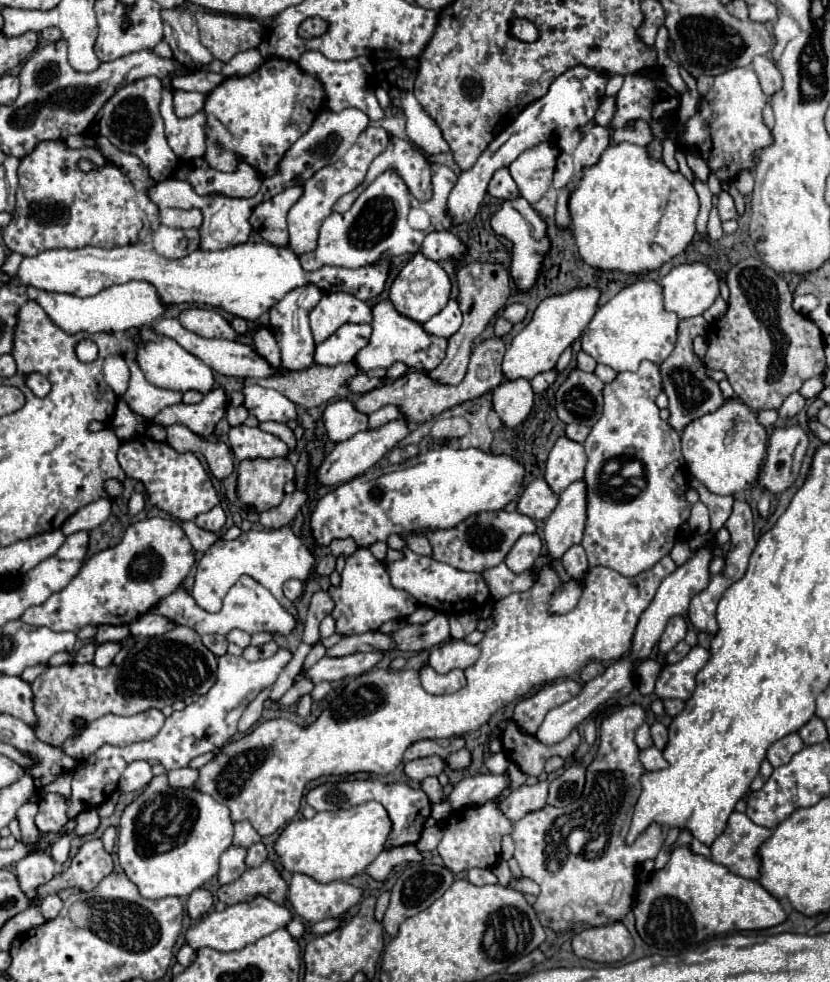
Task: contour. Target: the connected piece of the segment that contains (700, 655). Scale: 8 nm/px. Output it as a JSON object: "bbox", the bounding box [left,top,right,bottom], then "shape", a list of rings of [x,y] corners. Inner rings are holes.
{"bbox":[655,646,709,700],"shape":[[[693,646],[691,652],[677,664],[665,664],[655,684],[655,694],[661,700],[677,698],[689,700],[695,690],[695,676],[709,660],[709,652],[701,646]]]}

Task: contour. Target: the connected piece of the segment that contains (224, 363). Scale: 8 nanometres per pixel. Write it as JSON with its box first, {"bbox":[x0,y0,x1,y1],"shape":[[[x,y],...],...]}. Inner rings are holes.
{"bbox":[151,318,277,378],"shape":[[[159,318],[157,322],[151,324],[151,328],[167,338],[173,338],[175,342],[179,342],[187,352],[191,352],[193,356],[201,358],[211,370],[223,374],[223,376],[239,376],[239,378],[267,378],[277,374],[251,346],[245,346],[241,342],[231,342],[225,338],[201,338],[195,332],[189,332],[181,326],[181,322],[177,318]]]}

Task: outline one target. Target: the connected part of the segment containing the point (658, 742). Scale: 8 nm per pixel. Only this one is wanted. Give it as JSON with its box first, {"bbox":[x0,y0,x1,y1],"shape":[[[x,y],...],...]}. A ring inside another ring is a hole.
{"bbox":[651,722,667,750],"shape":[[[655,722],[651,726],[651,738],[653,738],[653,744],[657,750],[663,750],[665,744],[667,744],[667,728],[661,724],[661,722]]]}

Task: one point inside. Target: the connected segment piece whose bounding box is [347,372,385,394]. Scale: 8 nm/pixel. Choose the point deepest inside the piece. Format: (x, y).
(361, 383)

